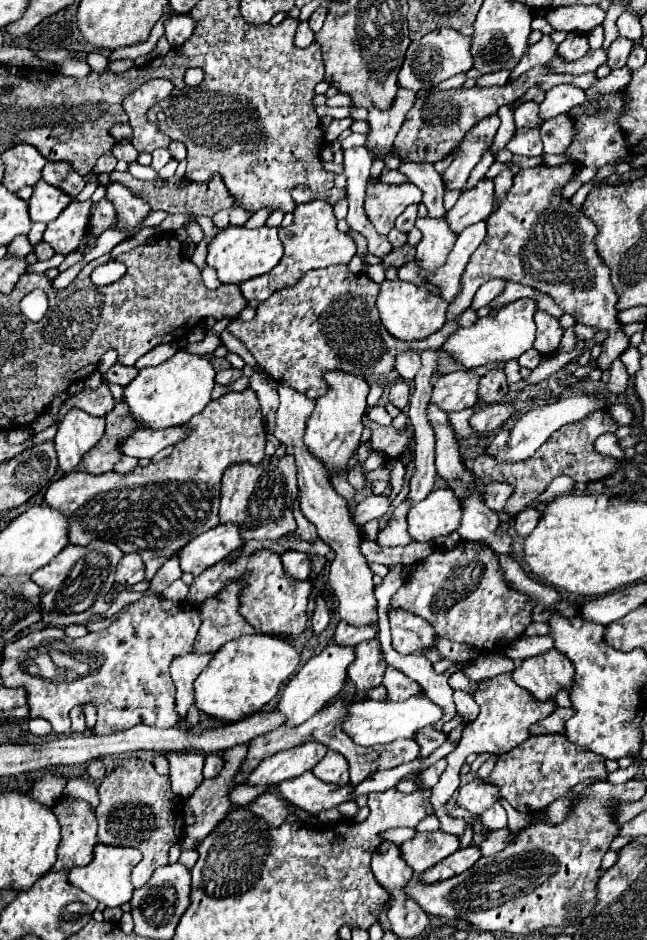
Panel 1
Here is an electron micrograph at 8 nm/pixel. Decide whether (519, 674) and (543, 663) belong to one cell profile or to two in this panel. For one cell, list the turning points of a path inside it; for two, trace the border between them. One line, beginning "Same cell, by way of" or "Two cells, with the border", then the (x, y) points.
Same cell, by way of (531, 666)

